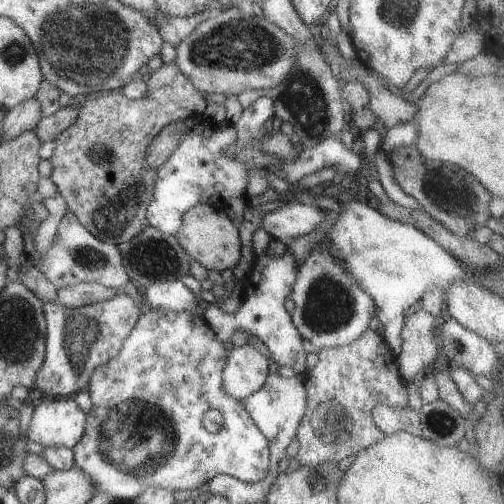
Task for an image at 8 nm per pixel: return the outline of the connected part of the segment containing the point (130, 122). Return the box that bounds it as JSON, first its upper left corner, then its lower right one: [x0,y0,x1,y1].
[49,62,205,244]

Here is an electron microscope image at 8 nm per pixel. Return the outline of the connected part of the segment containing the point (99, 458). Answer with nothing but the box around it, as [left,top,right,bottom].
[70,310,268,500]

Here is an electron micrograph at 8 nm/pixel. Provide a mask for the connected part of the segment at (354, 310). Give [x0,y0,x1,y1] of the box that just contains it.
[289,242,375,350]

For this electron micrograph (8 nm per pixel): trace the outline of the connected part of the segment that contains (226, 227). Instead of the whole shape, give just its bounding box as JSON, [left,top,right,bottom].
[173,203,239,270]

